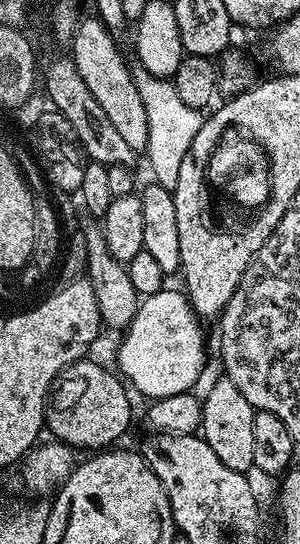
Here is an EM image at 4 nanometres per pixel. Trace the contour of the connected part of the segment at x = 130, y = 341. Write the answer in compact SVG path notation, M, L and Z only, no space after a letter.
M166 288L144 295L131 324L125 327L117 343L115 366L120 377L148 400L190 393L205 370L202 323L193 313L188 297L180 289L177 290Z

